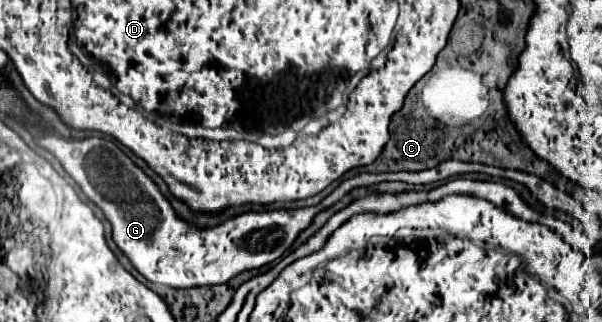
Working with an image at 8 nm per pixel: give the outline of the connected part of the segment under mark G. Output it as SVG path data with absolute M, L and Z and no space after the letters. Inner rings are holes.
M40 127L30 129L36 137L38 145L48 149L56 155L64 167L64 171L82 187L86 197L98 205L106 219L112 223L112 233L116 245L124 251L124 255L132 261L132 265L152 283L164 283L174 289L186 287L200 287L200 285L220 285L230 281L242 271L260 269L276 259L280 259L298 235L312 225L314 217L338 203L346 193L358 187L370 187L382 181L404 181L410 185L428 185L434 181L442 181L454 175L464 173L486 173L496 179L512 179L530 189L530 193L546 207L565 213L578 212L575 200L567 193L557 189L554 185L542 181L540 177L532 177L526 173L512 173L510 169L492 169L486 165L472 165L462 161L444 161L436 169L426 169L420 173L360 173L330 193L320 205L306 207L306 209L278 209L278 211L264 211L264 213L244 213L232 219L226 219L222 225L214 229L196 229L186 221L178 219L172 205L164 199L158 191L156 183L136 167L130 157L126 157L118 145L112 141L104 141L98 137L90 139L64 139L54 131L42 131Z

